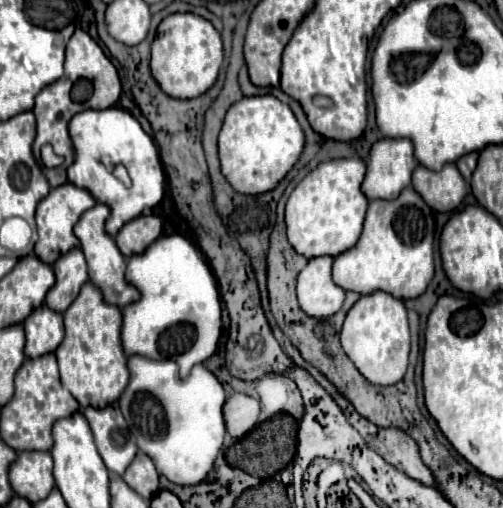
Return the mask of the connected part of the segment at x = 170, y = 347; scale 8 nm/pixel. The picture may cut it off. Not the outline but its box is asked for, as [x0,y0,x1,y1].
[122,237,222,377]

